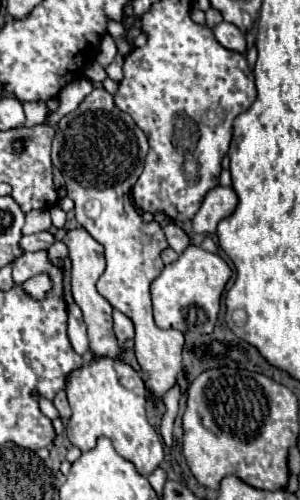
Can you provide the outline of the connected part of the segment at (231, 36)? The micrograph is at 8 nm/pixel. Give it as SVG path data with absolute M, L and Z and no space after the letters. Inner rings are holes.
M226 21L218 23L216 29L214 29L214 37L216 37L216 41L218 41L222 47L226 47L226 49L230 49L230 51L236 51L236 53L246 53L244 35L242 35L242 31L240 31L238 27L234 27L232 23L226 23Z

